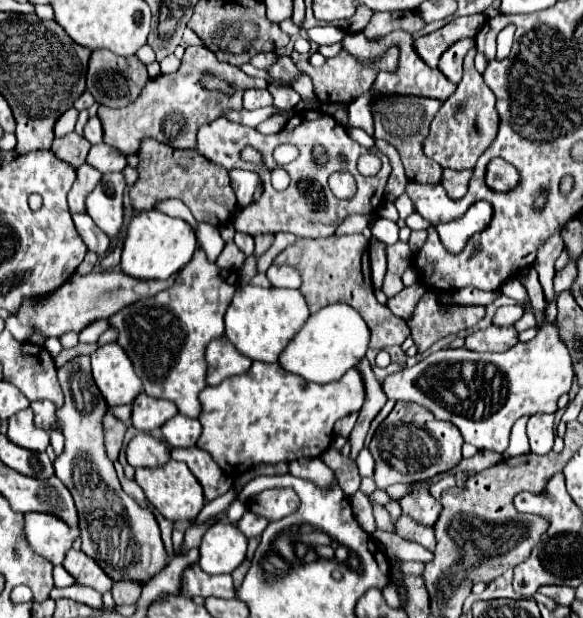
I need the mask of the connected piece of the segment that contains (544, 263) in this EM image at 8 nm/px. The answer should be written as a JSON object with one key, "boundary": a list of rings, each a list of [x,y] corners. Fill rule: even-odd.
{"boundary":[[[554,235],[550,237],[542,247],[538,247],[538,255],[536,255],[536,263],[534,269],[540,275],[540,285],[544,289],[544,297],[546,297],[546,307],[550,305],[550,301],[556,297],[554,289],[552,289],[552,279],[554,279],[554,263],[560,257],[564,249],[562,237]]]}

